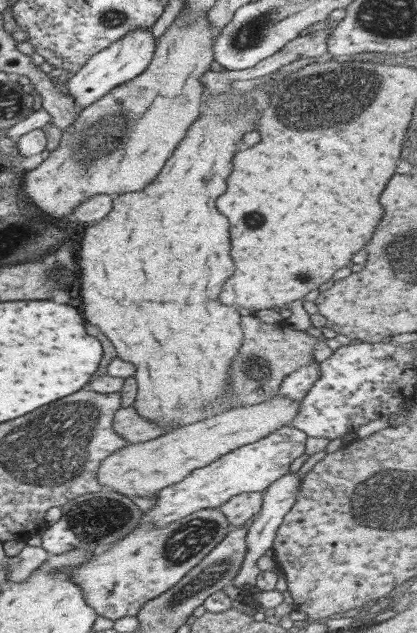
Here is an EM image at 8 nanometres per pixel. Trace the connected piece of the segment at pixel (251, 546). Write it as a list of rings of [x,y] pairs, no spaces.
[[[294,472],[294,474],[284,474],[284,476],[278,478],[276,482],[272,482],[272,485],[266,488],[264,494],[262,494],[261,507],[257,512],[256,518],[249,525],[245,536],[246,555],[244,555],[244,561],[242,561],[236,576],[231,580],[233,586],[244,592],[254,586],[254,578],[256,578],[256,575],[260,572],[260,570],[255,567],[256,560],[258,560],[260,556],[263,556],[266,550],[271,548],[276,529],[280,526],[282,517],[294,504],[295,495],[298,493],[298,486],[300,485],[300,478],[298,478],[298,474],[296,473],[297,472]]]

